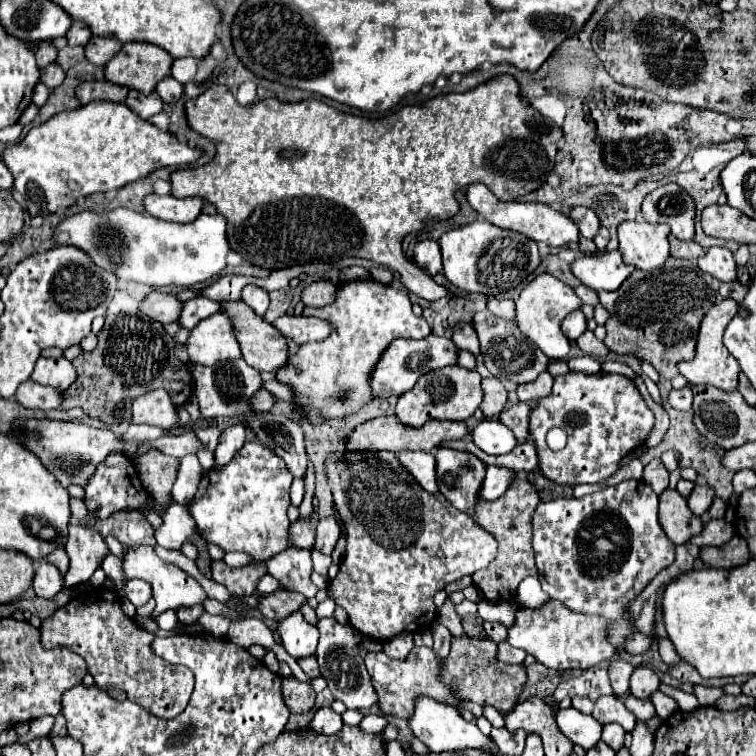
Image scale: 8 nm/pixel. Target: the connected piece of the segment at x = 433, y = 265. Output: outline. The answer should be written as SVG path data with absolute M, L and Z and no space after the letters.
M421 241L415 245L415 257L413 261L425 269L429 275L437 275L441 271L441 251L439 251L439 243L437 241Z

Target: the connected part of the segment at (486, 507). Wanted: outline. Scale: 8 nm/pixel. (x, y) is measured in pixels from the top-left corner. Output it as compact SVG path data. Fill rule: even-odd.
M517 477L513 485L495 501L483 501L475 507L477 521L481 523L483 529L493 533L497 539L497 557L481 571L473 573L473 585L483 593L485 599L489 601L513 601L517 595L517 587L521 579L527 575L537 575L537 565L535 565L535 555L531 547L533 539L533 513L535 507L539 505L539 493L523 477Z

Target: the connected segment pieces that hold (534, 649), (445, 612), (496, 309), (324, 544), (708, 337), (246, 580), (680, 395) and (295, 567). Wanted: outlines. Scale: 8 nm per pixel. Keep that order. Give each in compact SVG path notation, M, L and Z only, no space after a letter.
M561 601L549 603L545 611L525 611L525 607L521 607L515 625L509 629L507 641L509 645L527 651L541 665L553 671L585 671L615 655L615 647L609 641L607 619L601 615L571 611Z
M447 593L447 599L445 599L443 607L437 609L437 621L443 623L443 625L451 631L451 635L455 635L455 637L463 637L465 631L463 631L463 627L461 627L461 617L457 615L457 611L455 611L455 603L451 603L449 595L451 595L451 593Z
M489 299L487 309L493 315L507 319L507 321L513 321L513 317L515 317L515 301L511 301L511 299Z
M325 517L319 521L317 525L317 541L315 541L315 549L325 553L325 555L331 555L331 551L335 549L337 541L339 541L341 533L339 533L339 525L333 517Z
M723 299L719 303L715 303L709 313L705 315L705 319L701 321L701 329L699 329L699 339L697 339L697 355L691 361L681 361L679 363L679 371L681 375L691 383L691 385L713 385L717 389L723 391L735 391L737 389L737 377L739 377L739 363L737 359L727 351L727 347L723 345L721 337L723 331L727 327L727 323L737 315L739 311L739 303L733 299Z
M213 561L213 579L229 589L235 597L247 597L255 593L259 579L265 575L261 563L251 563L243 569L229 569L223 561Z
M689 387L685 389L673 389L671 395L669 395L669 403L671 407L679 409L679 411L691 411L691 405L693 405L693 391Z
M287 547L279 555L267 559L265 567L267 575L275 577L283 589L298 591L308 600L316 596L318 588L311 581L313 565L311 553L307 549Z

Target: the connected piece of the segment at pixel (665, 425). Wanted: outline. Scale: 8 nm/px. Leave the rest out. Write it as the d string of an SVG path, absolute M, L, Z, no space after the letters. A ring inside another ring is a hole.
M639 375L633 377L633 383L637 385L637 389L639 389L639 393L643 395L645 403L649 405L649 409L654 413L655 425L648 435L645 444L652 444L652 447L655 447L663 440L667 430L669 429L669 415L667 415L667 411L665 411L663 407L659 407L659 405L651 399L651 395L649 395L649 391L647 391L647 387L645 387L645 383L643 383L643 379L641 379Z

